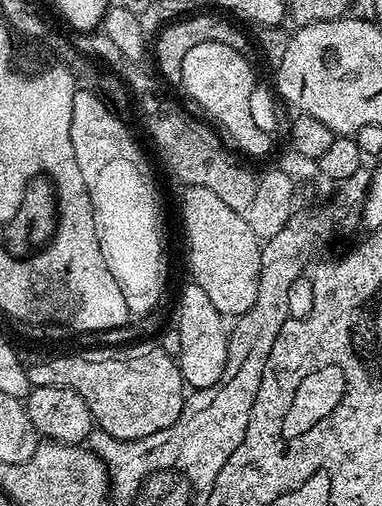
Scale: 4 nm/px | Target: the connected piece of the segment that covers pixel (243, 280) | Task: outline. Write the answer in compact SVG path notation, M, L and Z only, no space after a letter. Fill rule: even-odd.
M184 187L184 196L180 199L180 215L184 218L184 235L188 238L188 267L192 270L191 282L196 283L210 297L214 309L225 317L239 317L254 305L254 297L258 297L258 277L260 276L261 240L250 233L250 225L243 214L230 205L224 204L210 189L201 187Z

